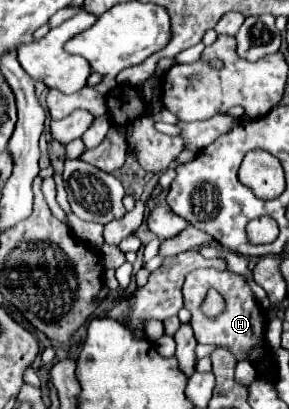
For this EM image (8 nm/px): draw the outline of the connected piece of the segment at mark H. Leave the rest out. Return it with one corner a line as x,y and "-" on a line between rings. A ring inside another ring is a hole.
195,269
187,275
183,283
183,299
185,307
191,311
191,327
195,333
197,343
209,343
209,345
221,345
229,347
237,359
249,359
259,373
273,373
273,363
269,361
271,353
265,347
265,329
267,329
267,319
263,317
261,307
257,305
257,299
245,279
241,275
235,275
233,271
219,271
219,269
-
215,289
221,293
225,299
225,309
217,317
207,317
201,311
201,305
207,297
207,291

